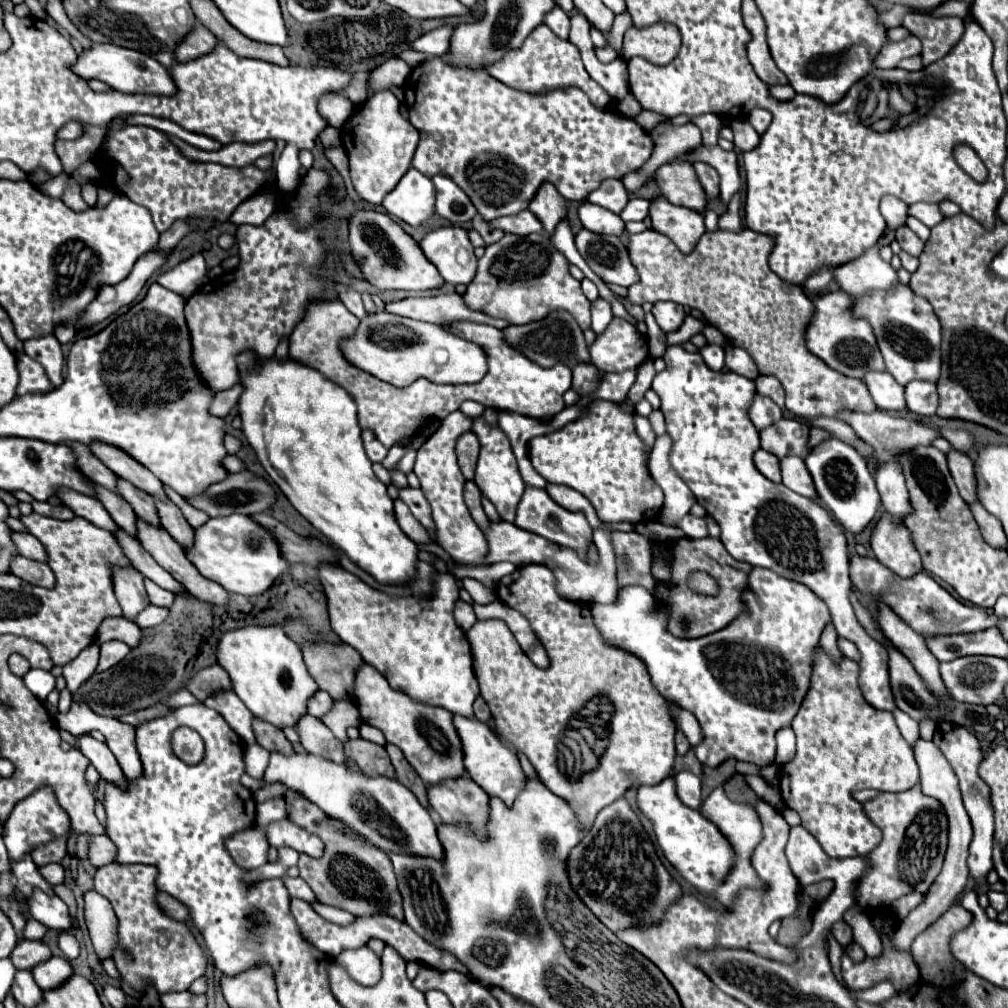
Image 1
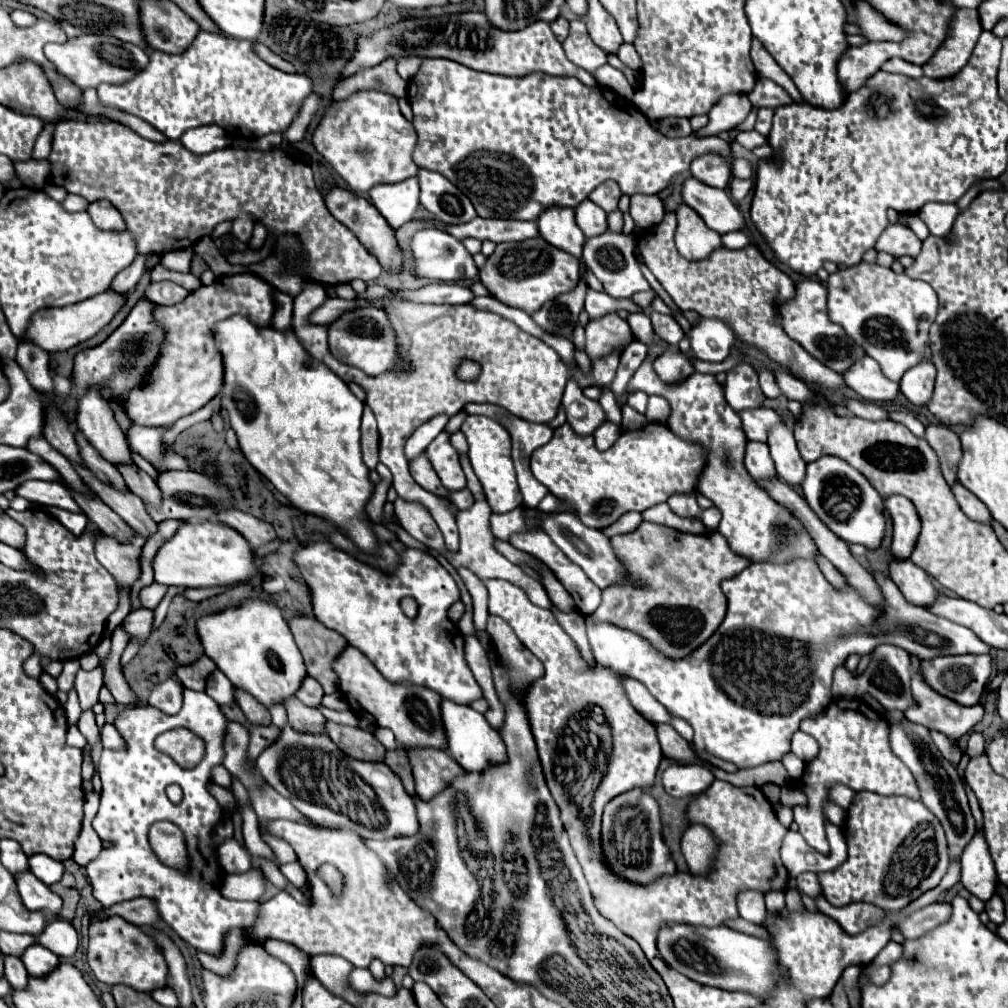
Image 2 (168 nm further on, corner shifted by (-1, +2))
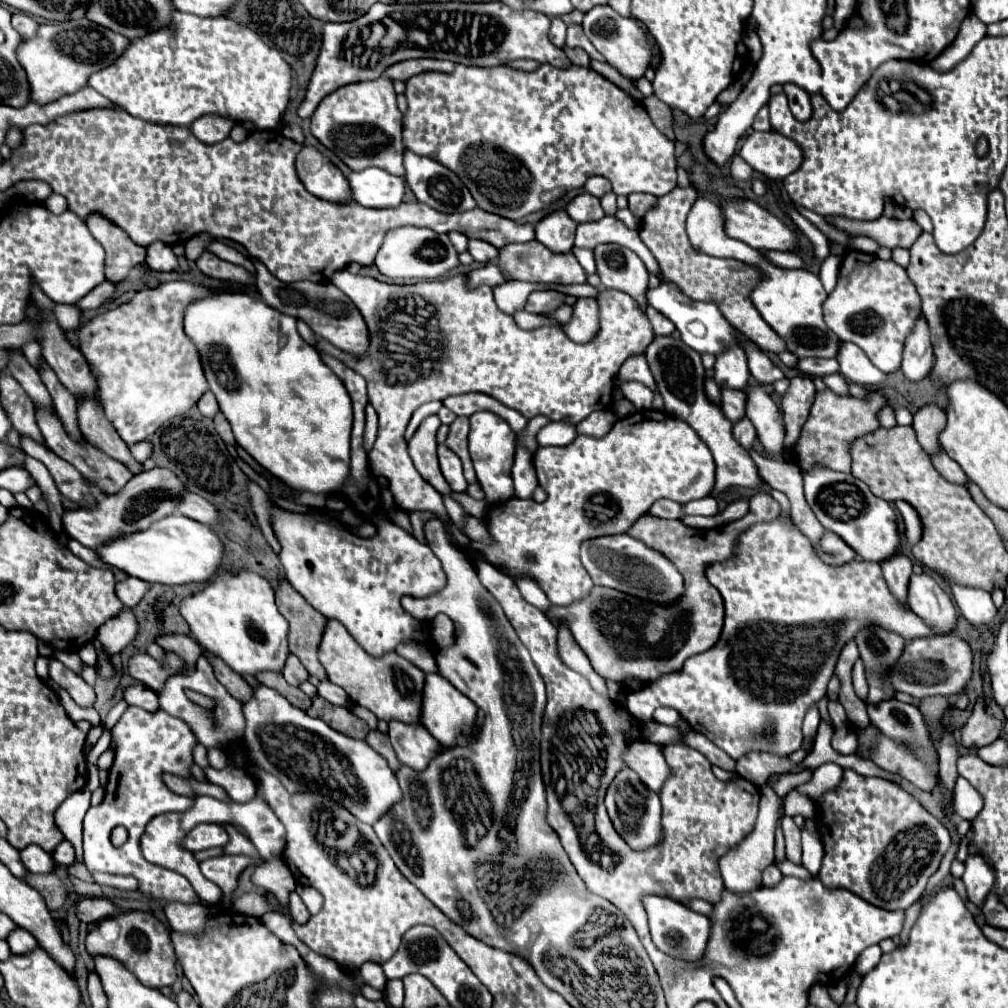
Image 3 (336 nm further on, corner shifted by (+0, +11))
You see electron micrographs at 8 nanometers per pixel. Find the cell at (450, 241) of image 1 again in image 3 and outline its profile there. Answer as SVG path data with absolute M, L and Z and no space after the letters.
M398 227L390 231L376 255L376 267L380 273L400 279L438 279L458 265L458 251L448 235L440 235L424 227Z

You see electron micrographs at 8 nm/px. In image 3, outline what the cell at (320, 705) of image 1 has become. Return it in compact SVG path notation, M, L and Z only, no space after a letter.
M288 655L288 661L286 661L286 667L284 667L282 675L284 675L284 679L286 679L290 685L296 685L296 687L298 687L300 683L308 681L308 677L310 677L310 673L308 673L306 667L296 659L296 655Z

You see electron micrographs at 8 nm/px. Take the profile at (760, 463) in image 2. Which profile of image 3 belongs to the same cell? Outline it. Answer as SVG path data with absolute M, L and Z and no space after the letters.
M742 419L740 423L734 423L734 439L744 447L744 449L752 449L754 441L756 441L756 429L752 427L750 419Z

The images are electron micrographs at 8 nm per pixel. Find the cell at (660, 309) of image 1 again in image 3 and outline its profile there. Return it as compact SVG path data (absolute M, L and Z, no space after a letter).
M648 307L646 309L646 317L648 321L652 323L652 329L654 329L654 335L670 335L676 327L670 319L666 319L664 315L660 315L660 311L656 311L654 307Z

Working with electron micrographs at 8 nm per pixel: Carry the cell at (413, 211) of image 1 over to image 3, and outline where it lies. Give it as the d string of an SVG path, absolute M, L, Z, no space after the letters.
M368 167L364 171L352 171L348 175L352 197L356 203L372 209L396 207L404 201L406 179L398 175L388 175L378 167Z

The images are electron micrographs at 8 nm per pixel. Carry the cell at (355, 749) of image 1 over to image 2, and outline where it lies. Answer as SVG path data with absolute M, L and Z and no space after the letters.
M325 722L327 736L349 756L367 760L367 762L381 762L385 756L383 744L369 732L361 728L351 728L335 722Z

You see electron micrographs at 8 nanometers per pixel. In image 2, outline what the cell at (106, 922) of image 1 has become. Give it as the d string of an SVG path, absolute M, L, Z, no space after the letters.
M113 916L109 920L91 920L87 964L93 970L95 978L103 984L125 984L139 992L153 992L167 986L169 970L155 938L149 936L143 928L127 924L119 916Z

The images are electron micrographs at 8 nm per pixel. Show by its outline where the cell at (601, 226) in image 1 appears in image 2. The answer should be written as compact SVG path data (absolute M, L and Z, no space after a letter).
M583 200L575 208L575 222L585 234L585 238L593 238L607 232L607 212L591 200Z

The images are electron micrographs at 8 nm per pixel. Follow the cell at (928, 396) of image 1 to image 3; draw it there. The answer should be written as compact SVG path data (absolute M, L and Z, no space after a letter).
M920 317L916 323L916 331L912 331L904 343L902 373L908 381L916 383L930 373L932 365L934 365L934 353L928 333L928 323L924 317Z

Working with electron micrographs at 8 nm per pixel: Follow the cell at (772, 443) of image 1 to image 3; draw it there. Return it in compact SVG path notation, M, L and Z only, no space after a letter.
M722 389L722 405L720 407L732 423L738 423L740 419L746 417L746 401L748 401L748 395L744 391Z

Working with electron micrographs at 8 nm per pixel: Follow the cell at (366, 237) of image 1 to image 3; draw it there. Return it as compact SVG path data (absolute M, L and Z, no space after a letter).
M302 147L296 159L296 171L300 181L312 195L334 203L352 201L352 189L348 189L348 179L318 149Z

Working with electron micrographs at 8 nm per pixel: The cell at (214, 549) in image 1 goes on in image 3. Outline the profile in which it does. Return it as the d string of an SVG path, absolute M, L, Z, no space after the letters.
M170 515L154 523L146 531L106 543L96 553L102 557L102 561L148 583L182 585L212 579L222 565L226 547L208 525L198 523L194 519L186 519L184 515Z

